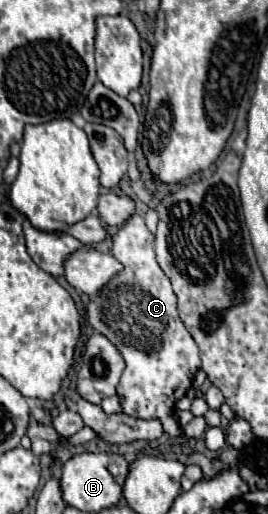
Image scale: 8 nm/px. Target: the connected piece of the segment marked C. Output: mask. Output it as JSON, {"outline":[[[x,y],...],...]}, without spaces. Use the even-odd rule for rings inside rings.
{"outline":[[[133,215],[113,235],[113,255],[125,267],[97,297],[87,305],[87,321],[105,335],[125,357],[125,371],[117,393],[123,395],[123,413],[141,419],[157,417],[165,433],[177,437],[179,423],[171,413],[175,401],[185,397],[193,385],[193,375],[201,369],[199,349],[177,315],[177,295],[169,277],[157,263],[153,249],[155,235],[147,229],[145,219]]]}

